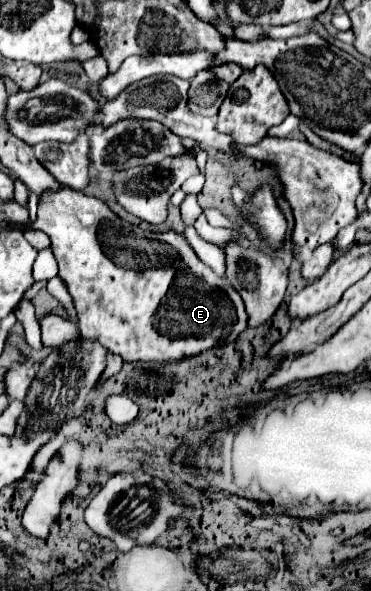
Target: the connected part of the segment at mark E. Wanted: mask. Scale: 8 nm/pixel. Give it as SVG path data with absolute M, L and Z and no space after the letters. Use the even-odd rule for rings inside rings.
M72 187L44 191L38 201L36 221L26 223L23 228L42 231L50 237L50 249L58 261L58 275L64 279L76 307L80 333L98 339L126 361L178 361L216 345L226 345L246 329L248 315L240 295L236 291L232 295L232 285L224 283L222 277L204 265L186 239L174 231L142 231L114 215L104 201L88 197Z

